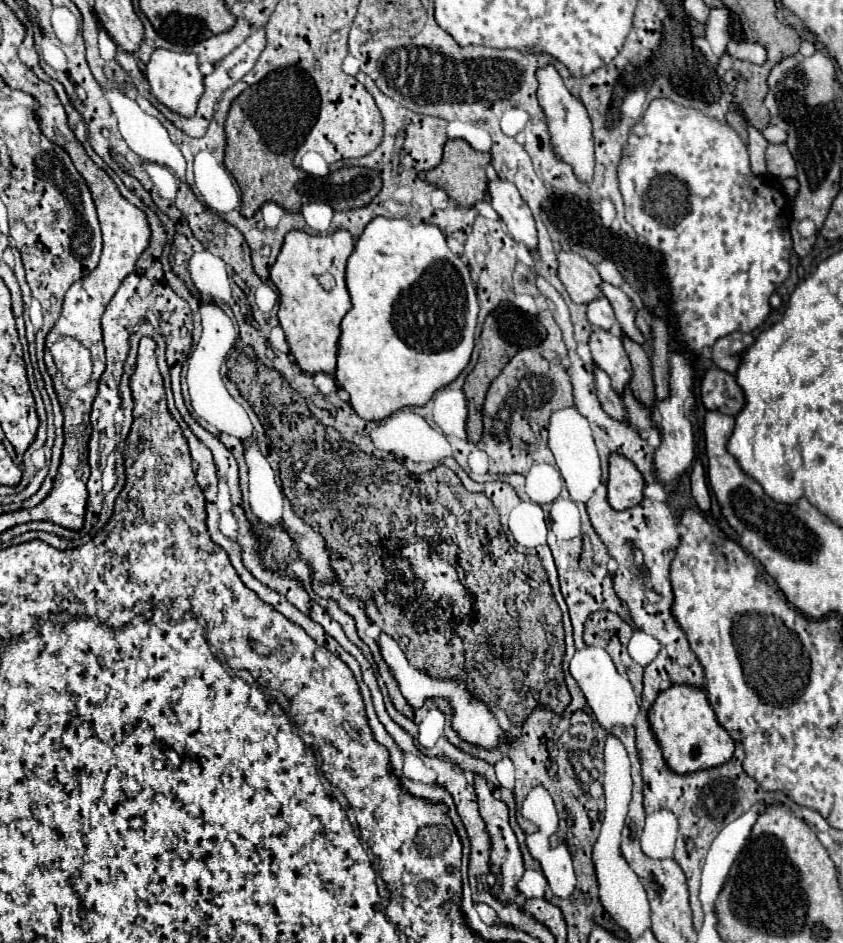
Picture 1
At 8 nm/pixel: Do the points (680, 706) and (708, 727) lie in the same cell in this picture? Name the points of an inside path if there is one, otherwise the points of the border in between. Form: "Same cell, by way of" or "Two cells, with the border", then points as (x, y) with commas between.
Same cell, by way of (682, 715)

